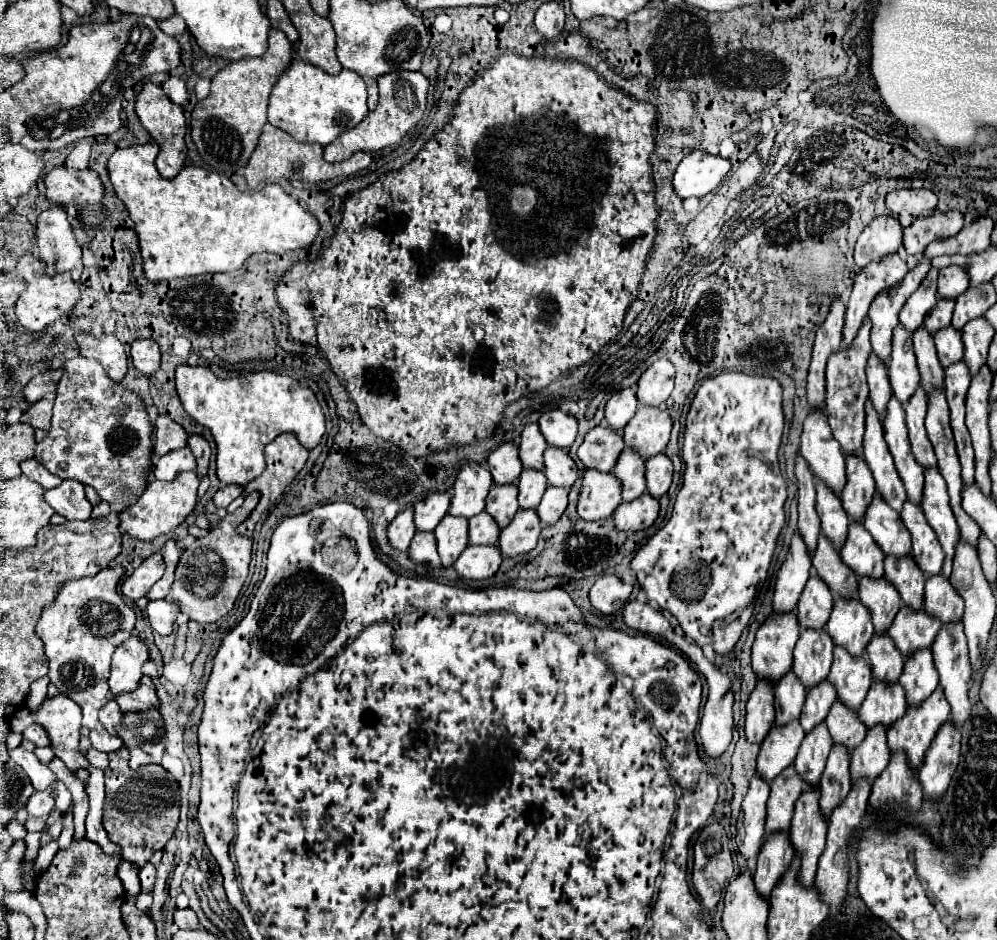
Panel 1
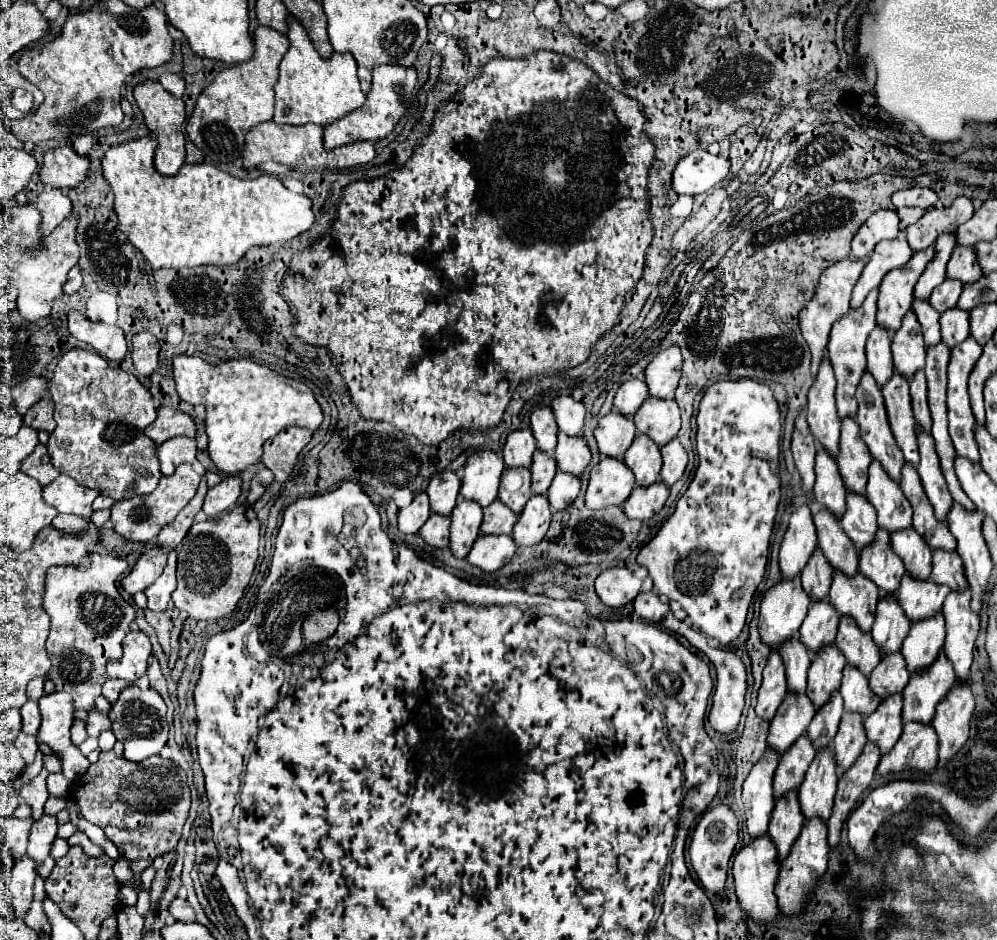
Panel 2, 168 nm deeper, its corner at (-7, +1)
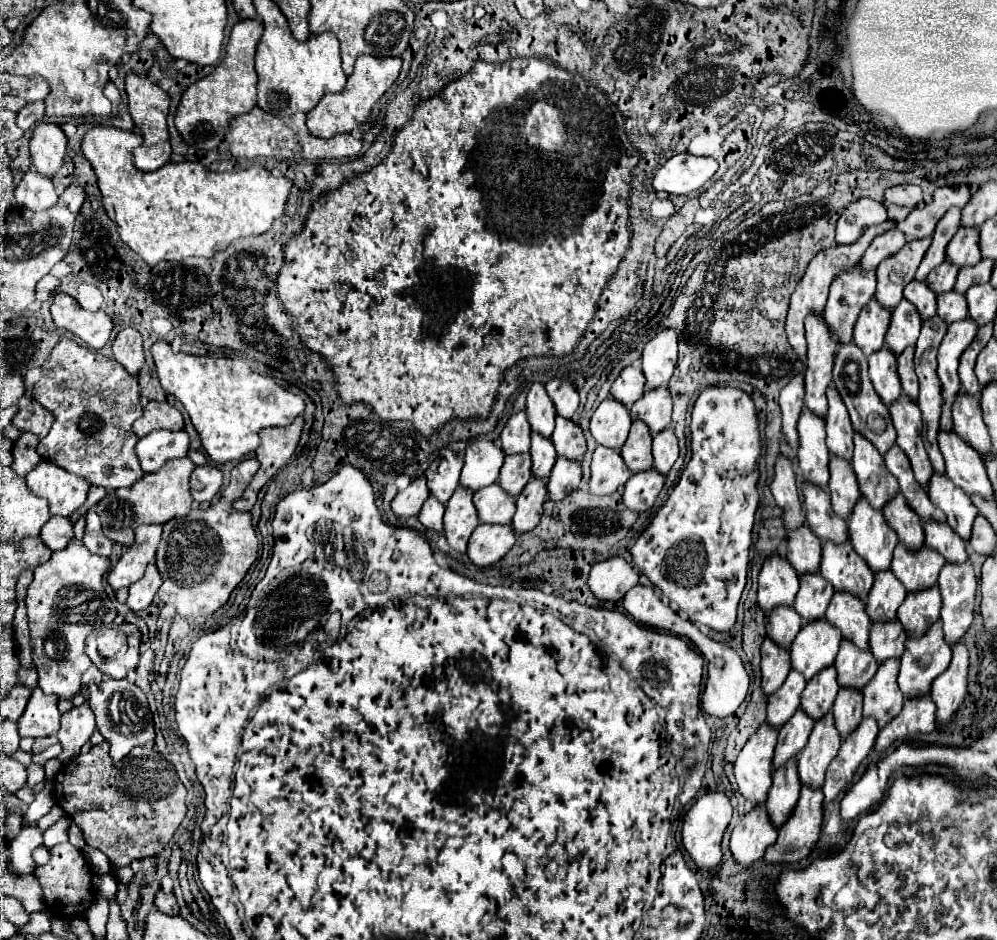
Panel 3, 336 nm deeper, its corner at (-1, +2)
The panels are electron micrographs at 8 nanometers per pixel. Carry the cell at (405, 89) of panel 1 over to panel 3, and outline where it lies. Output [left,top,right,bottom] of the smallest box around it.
[306,56,402,138]

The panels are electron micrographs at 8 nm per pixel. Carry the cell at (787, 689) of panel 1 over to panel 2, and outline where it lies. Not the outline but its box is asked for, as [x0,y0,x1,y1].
[780,639,810,695]

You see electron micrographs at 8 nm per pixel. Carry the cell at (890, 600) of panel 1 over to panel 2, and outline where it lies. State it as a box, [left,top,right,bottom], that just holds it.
[858,529,906,595]

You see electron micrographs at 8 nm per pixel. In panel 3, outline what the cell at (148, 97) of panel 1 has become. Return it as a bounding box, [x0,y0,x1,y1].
[126,72,170,172]

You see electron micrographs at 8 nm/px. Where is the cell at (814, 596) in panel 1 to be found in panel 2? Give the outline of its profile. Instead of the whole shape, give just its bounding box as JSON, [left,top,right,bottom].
[800,549,834,601]

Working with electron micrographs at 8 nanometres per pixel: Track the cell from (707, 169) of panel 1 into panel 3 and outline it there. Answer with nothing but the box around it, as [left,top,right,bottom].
[652,154,718,196]

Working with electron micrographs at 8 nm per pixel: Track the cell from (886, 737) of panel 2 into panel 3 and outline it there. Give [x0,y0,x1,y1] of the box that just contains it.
[864,658,904,728]

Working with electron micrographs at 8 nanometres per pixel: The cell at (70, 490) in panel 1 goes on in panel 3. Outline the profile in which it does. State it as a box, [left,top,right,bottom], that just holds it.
[26,460,90,516]

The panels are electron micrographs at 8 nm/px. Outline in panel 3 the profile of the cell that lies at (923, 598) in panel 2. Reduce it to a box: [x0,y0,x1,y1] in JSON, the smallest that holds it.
[890,542,944,592]

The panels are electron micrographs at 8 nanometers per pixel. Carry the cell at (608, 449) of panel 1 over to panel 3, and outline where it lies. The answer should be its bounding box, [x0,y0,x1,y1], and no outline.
[590,398,630,450]

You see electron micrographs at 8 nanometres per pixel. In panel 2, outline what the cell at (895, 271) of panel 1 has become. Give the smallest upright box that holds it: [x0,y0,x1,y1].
[850,239,914,309]

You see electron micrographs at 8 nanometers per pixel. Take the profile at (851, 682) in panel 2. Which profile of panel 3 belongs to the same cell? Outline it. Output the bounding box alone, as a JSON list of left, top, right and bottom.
[834,640,878,688]

